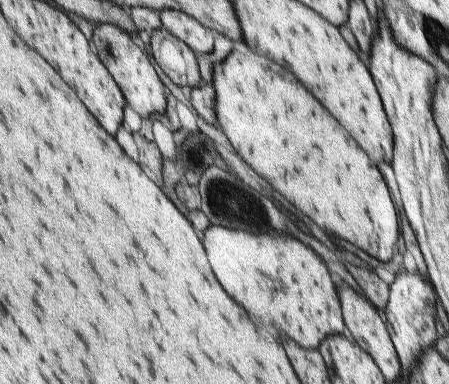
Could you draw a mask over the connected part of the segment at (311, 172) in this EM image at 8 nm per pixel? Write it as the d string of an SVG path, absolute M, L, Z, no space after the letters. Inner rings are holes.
M243 40L234 42L233 45L229 56L216 64L212 85L215 90L217 125L235 151L277 193L287 197L291 205L295 205L321 229L353 243L379 261L391 261L393 247L399 237L399 219L379 169L371 163L371 159L355 143L355 139L343 127L339 127L339 122L327 113L327 109L288 69L255 53Z

